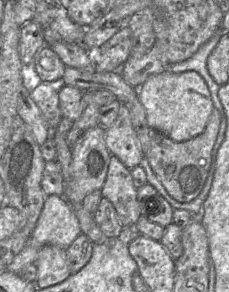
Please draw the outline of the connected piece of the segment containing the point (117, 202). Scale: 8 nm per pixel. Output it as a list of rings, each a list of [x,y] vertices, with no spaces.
[[[114,155],[110,159],[101,194],[103,198],[113,204],[118,220],[123,227],[135,225],[141,217],[137,189],[133,184],[131,169]]]

